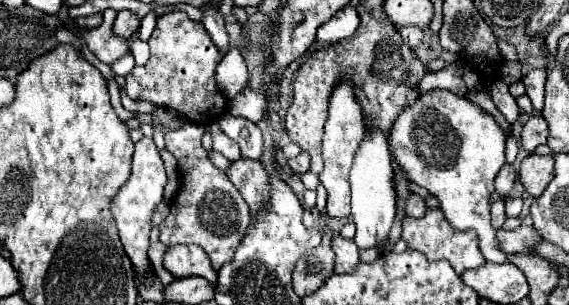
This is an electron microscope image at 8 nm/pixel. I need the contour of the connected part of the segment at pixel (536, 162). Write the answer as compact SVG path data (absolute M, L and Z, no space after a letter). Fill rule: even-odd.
M529 154L519 168L519 180L523 188L533 196L541 196L545 186L553 180L553 156Z

